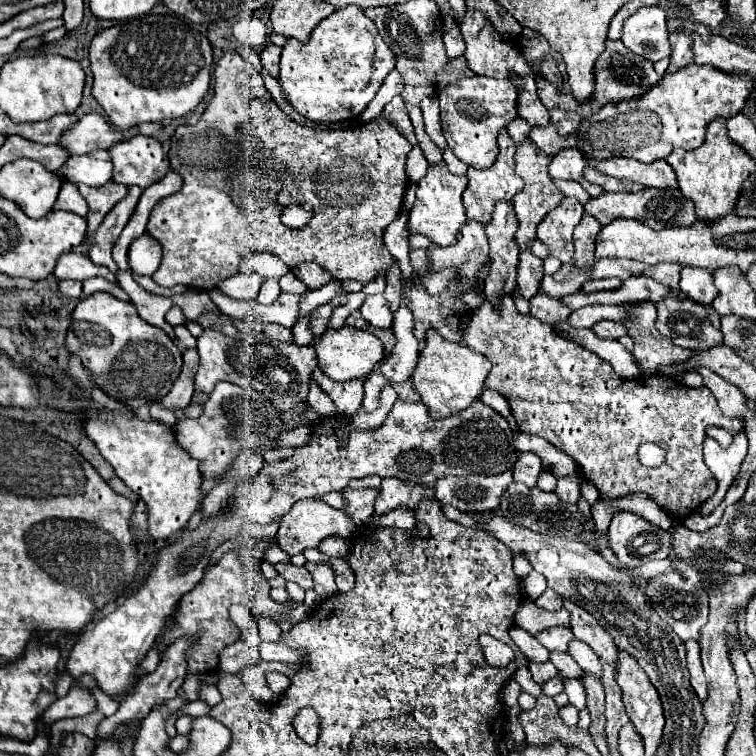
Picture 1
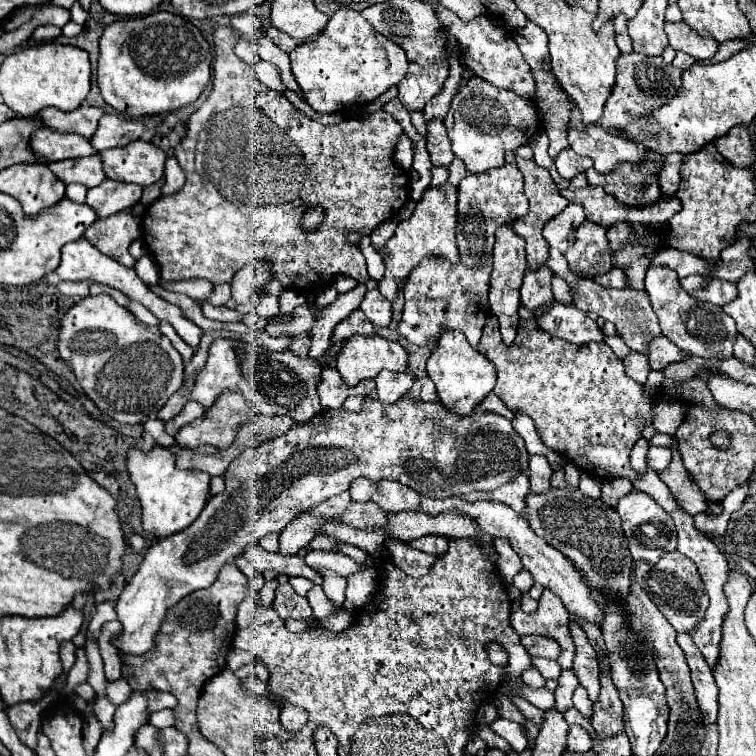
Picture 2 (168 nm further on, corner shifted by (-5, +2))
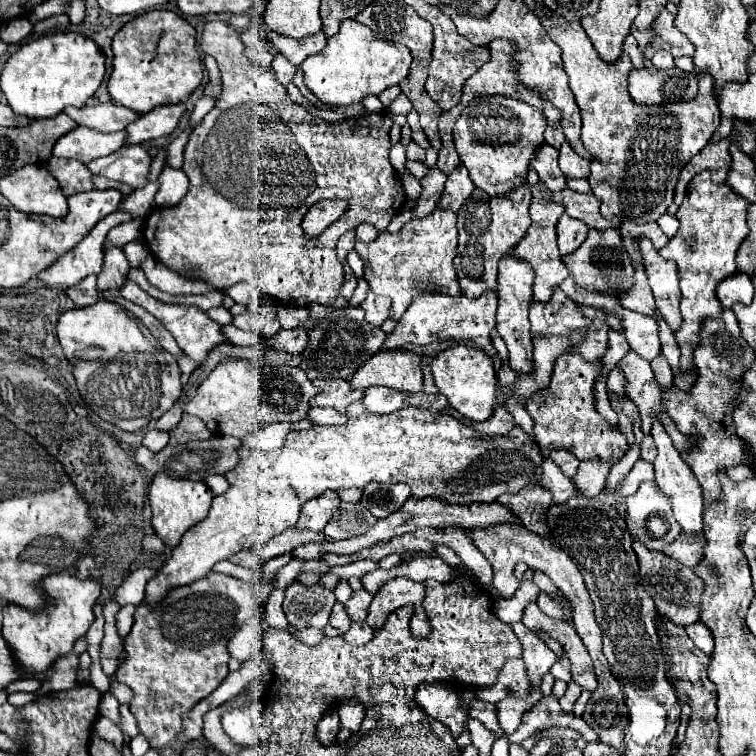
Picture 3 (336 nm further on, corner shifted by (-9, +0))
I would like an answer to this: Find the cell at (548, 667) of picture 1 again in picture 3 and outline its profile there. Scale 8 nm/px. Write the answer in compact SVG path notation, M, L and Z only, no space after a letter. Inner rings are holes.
M549 694L549 696L543 696L531 710L527 710L523 714L523 720L521 720L519 728L507 740L515 742L515 744L521 744L531 734L535 734L539 730L545 730L545 728L551 728L551 726L573 728L573 730L581 732L581 736L587 742L598 739L597 734L593 732L593 728L581 717L573 714L563 714L563 710L559 710L558 699L553 694Z

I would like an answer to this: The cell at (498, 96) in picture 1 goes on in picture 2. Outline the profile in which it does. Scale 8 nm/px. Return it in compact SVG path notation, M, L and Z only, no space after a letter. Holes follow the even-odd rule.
M473 76L463 90L453 96L445 128L459 160L465 162L471 174L481 174L505 164L505 152L529 144L539 134L539 116L527 100L511 90L501 90L487 80Z

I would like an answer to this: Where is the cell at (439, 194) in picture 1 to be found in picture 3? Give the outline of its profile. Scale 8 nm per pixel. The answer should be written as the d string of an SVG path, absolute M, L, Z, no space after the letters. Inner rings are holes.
M437 206L427 218L411 218L395 234L381 232L373 242L355 242L355 250L361 258L367 258L367 282L375 294L389 296L393 300L391 318L399 320L411 300L419 292L447 292L453 296L461 294L457 270L453 266L457 250L457 216L449 208Z

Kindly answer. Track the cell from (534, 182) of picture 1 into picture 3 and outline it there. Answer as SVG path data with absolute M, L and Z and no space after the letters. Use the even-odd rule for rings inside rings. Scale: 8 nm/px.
M529 168L527 174L527 184L531 186L533 192L533 202L531 202L531 220L533 224L529 226L527 234L521 238L521 242L515 246L515 256L519 258L527 258L527 262L533 266L535 270L535 286L533 286L533 298L535 300L549 300L551 298L551 290L555 286L559 286L559 282L563 282L563 278L569 276L567 266L561 260L561 254L557 250L557 236L555 236L555 224L559 220L559 216L565 212L565 208L557 202L551 202L551 190L545 188L545 184L539 180L537 172L533 168Z

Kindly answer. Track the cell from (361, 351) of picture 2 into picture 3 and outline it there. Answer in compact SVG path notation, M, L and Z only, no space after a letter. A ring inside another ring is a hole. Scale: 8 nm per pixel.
M379 350L351 378L355 390L389 386L401 392L421 392L421 358L409 350Z

